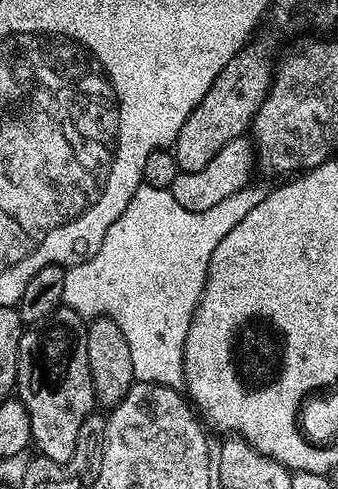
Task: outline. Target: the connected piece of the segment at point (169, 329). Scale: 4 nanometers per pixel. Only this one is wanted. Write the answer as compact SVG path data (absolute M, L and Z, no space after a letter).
M142 184L131 196L131 204L123 208L123 216L107 228L99 252L86 262L66 269L63 280L64 305L86 320L109 318L123 332L127 348L131 348L131 368L138 382L154 382L174 388L185 385L185 340L197 302L205 290L205 278L209 274L209 261L223 236L265 199L266 187L250 184L239 192L219 200L215 208L196 214L175 201L172 189L153 188Z

